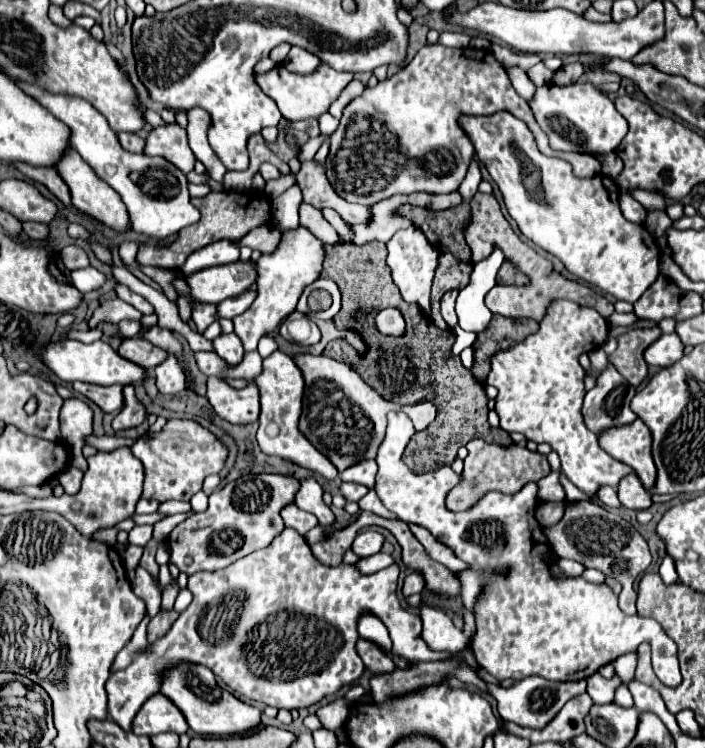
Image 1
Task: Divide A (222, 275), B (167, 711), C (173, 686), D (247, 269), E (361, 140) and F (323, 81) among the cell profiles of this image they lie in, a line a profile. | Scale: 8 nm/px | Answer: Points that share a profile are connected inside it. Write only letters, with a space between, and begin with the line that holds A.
A D
B
C
E
F

